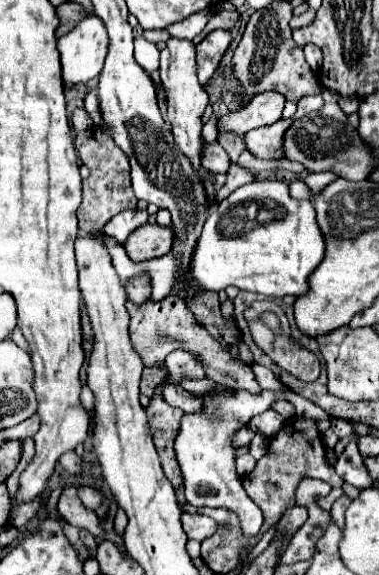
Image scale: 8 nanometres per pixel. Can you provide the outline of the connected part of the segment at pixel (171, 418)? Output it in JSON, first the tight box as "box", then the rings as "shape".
{"box":[147,387,183,489],"shape":[[[157,387],[155,397],[151,399],[151,403],[147,407],[147,417],[149,417],[149,427],[153,433],[153,443],[161,457],[163,473],[171,481],[171,485],[175,489],[179,489],[183,485],[183,477],[181,477],[181,471],[179,471],[179,465],[175,459],[173,441],[175,441],[175,433],[179,429],[183,411],[169,407],[161,397],[161,387]]]}

